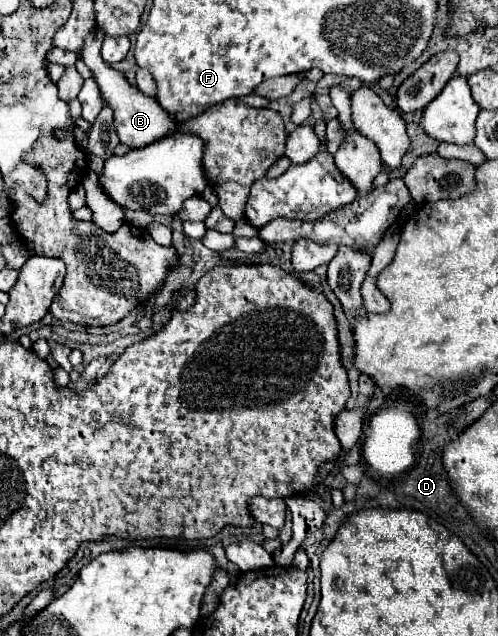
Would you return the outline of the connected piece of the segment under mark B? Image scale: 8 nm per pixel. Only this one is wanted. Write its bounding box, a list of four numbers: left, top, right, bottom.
[81,28,175,148]

